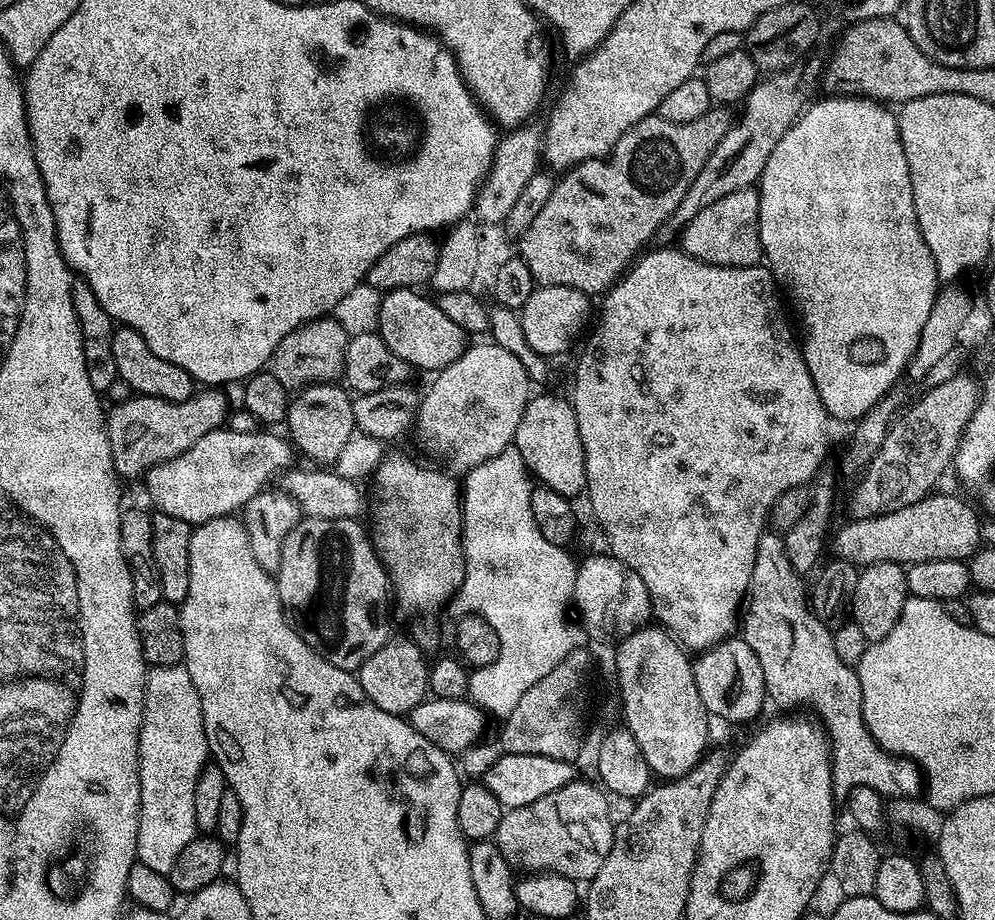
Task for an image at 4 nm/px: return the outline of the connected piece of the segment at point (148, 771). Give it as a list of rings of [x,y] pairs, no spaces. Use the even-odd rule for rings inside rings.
[[[183,663],[174,665],[158,665],[148,668],[148,677],[144,683],[144,713],[142,714],[142,726],[140,727],[140,821],[138,822],[138,846],[136,847],[136,858],[156,873],[167,875],[173,868],[173,864],[178,854],[190,846],[190,842],[196,839],[198,831],[194,818],[194,790],[196,780],[203,771],[205,765],[209,763],[210,753],[208,750],[208,739],[206,738],[206,726],[204,725],[204,715],[202,714],[202,702],[198,698],[198,690],[194,690],[194,682],[190,678],[190,670],[185,668]]]

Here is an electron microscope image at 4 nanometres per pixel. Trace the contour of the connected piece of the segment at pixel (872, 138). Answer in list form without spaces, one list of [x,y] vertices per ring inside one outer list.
[[[828,94],[825,100],[809,103],[808,107],[800,114],[800,119],[796,120],[790,126],[790,130],[786,130],[786,134],[782,134],[782,142],[778,142],[778,146],[774,146],[774,154],[770,154],[770,162],[766,162],[766,170],[762,170],[758,181],[758,191],[760,193],[760,245],[764,247],[763,259],[766,261],[766,267],[769,272],[776,278],[777,285],[782,286],[783,291],[792,295],[792,300],[796,303],[796,308],[800,311],[800,316],[804,319],[804,340],[802,336],[802,351],[804,361],[810,370],[810,378],[814,378],[814,386],[818,390],[818,394],[822,398],[822,406],[827,410],[829,417],[833,421],[850,420],[849,422],[857,422],[866,413],[874,407],[885,395],[893,391],[897,387],[896,379],[905,375],[908,367],[908,361],[911,360],[918,346],[919,339],[922,335],[922,328],[926,324],[927,318],[934,307],[937,293],[942,288],[942,281],[938,270],[934,266],[934,254],[930,254],[930,246],[926,246],[926,238],[922,238],[920,227],[916,221],[916,211],[914,210],[914,190],[910,182],[910,166],[906,162],[906,150],[902,146],[902,138],[900,137],[900,122],[897,113],[891,107],[885,106],[881,101],[870,100],[866,96],[854,96],[851,94]]]

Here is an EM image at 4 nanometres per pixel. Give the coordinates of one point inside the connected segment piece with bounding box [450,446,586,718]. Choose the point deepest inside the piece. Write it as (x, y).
(523, 585)

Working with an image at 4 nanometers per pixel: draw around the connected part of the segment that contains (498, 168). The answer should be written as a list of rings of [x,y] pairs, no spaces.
[[[536,122],[522,124],[518,128],[511,129],[505,136],[508,137],[505,140],[503,137],[497,143],[496,153],[492,159],[492,168],[476,193],[475,215],[481,221],[484,219],[488,224],[498,223],[499,225],[506,220],[514,202],[521,197],[526,182],[535,176],[542,164],[541,125],[536,125]]]

